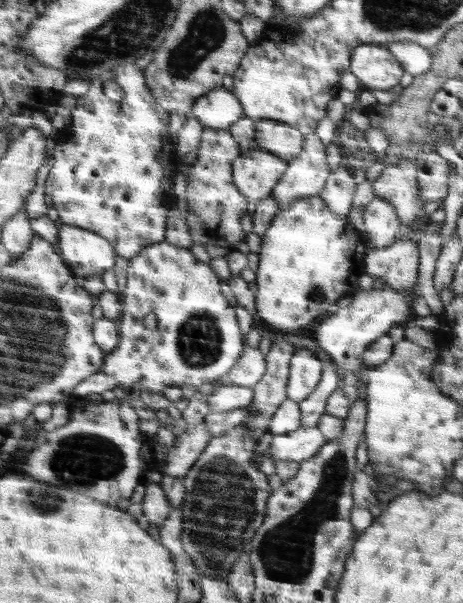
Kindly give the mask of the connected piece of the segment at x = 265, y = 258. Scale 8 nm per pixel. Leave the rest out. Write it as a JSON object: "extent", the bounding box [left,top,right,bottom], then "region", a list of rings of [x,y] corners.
{"extent":[253,195,366,338],"region":[[[320,195],[303,196],[289,208],[279,209],[261,237],[260,259],[253,285],[254,301],[257,318],[274,333],[274,338],[281,337],[279,333],[293,333],[313,322],[319,314],[325,314],[331,304],[359,288],[357,280],[366,271],[366,264],[363,264],[366,244],[361,242],[357,229],[348,223],[347,216],[333,214]]]}

